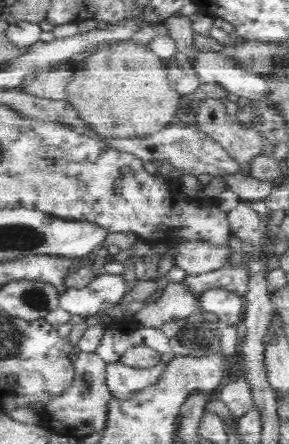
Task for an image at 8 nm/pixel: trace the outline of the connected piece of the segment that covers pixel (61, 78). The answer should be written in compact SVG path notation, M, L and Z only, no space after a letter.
M51 68L49 71L35 73L35 80L30 84L22 84L25 93L39 99L65 101L66 86L72 81L72 71L67 68Z

